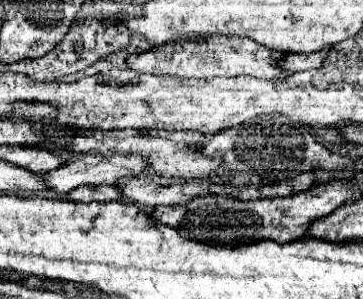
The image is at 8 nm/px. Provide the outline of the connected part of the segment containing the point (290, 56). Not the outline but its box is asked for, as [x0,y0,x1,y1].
[278,49,330,71]

